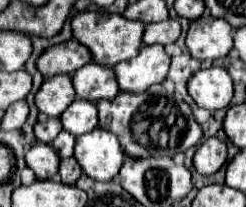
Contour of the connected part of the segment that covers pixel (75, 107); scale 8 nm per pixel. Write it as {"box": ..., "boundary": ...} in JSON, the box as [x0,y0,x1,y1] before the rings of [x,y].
{"box":[61,99,97,137],"boundary":[[[75,99],[61,115],[63,129],[69,131],[71,135],[79,137],[97,127],[97,109],[95,103],[85,101],[85,99]]]}

